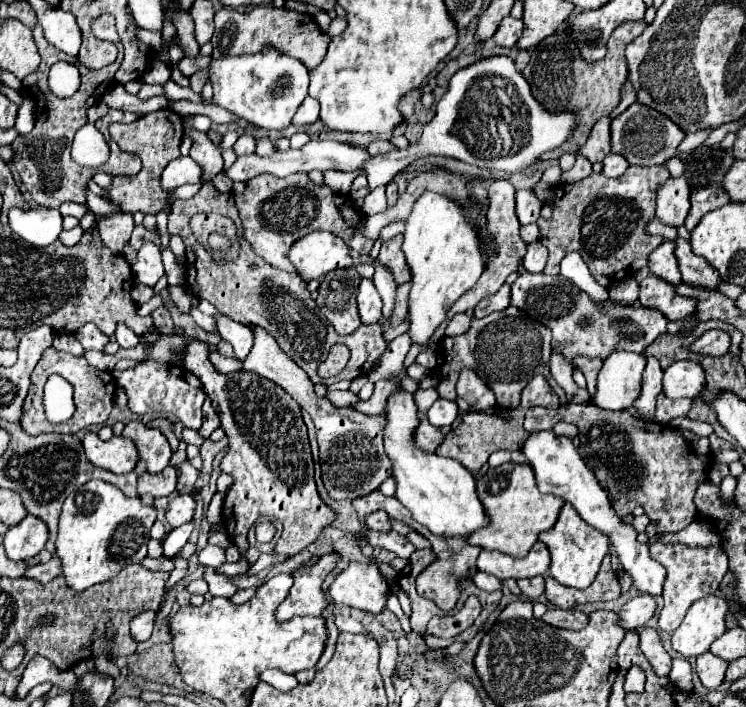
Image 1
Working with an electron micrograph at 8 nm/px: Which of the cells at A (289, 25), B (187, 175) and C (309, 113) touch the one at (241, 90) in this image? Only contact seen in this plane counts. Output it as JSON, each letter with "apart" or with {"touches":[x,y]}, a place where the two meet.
{"A":{"touches":[262,49]},"B":"apart","C":{"touches":[297,108]}}

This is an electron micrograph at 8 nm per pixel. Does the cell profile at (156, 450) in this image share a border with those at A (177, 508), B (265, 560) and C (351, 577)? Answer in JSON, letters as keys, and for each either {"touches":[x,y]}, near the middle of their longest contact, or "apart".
{"A":"apart","B":"apart","C":"apart"}

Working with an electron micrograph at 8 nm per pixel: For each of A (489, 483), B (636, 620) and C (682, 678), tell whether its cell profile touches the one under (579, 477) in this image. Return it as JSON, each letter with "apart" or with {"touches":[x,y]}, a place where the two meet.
{"A":{"touches":[539,489]},"B":{"touches":[648,594]},"C":"apart"}

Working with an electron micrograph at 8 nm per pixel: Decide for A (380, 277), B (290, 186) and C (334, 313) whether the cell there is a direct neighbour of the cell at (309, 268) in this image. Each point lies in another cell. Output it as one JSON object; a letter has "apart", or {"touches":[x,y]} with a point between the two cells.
{"A":"apart","B":{"touches":[290,247]},"C":{"touches":[336,269]}}

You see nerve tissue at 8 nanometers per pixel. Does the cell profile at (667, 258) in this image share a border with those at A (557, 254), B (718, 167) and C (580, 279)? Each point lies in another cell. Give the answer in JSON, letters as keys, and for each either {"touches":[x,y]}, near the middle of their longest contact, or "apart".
{"A":{"touches":[651,252]},"B":"apart","C":"apart"}

